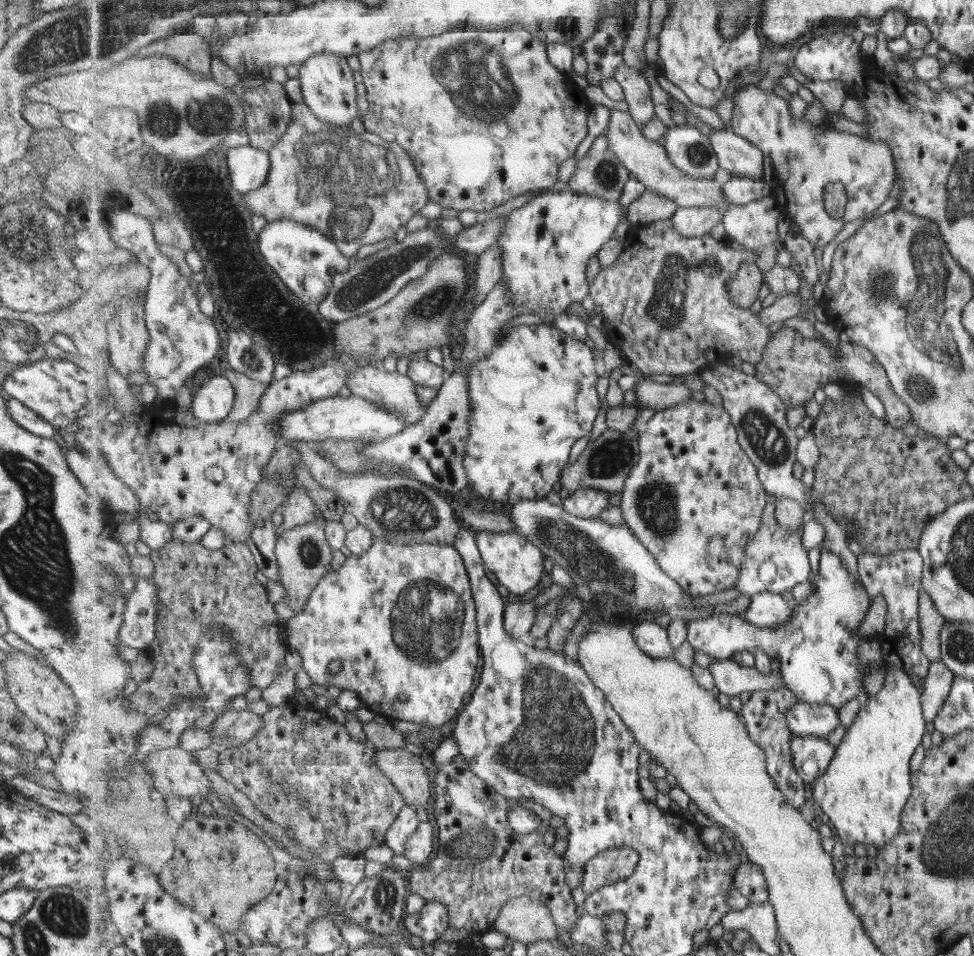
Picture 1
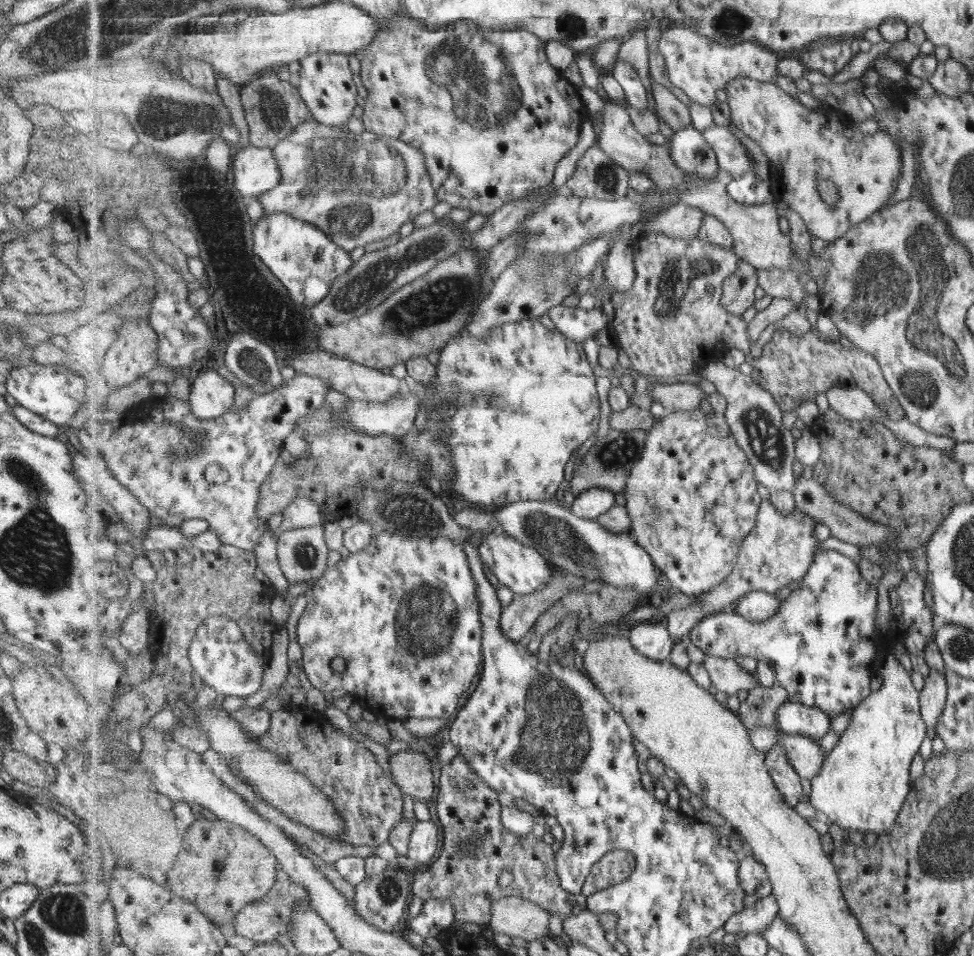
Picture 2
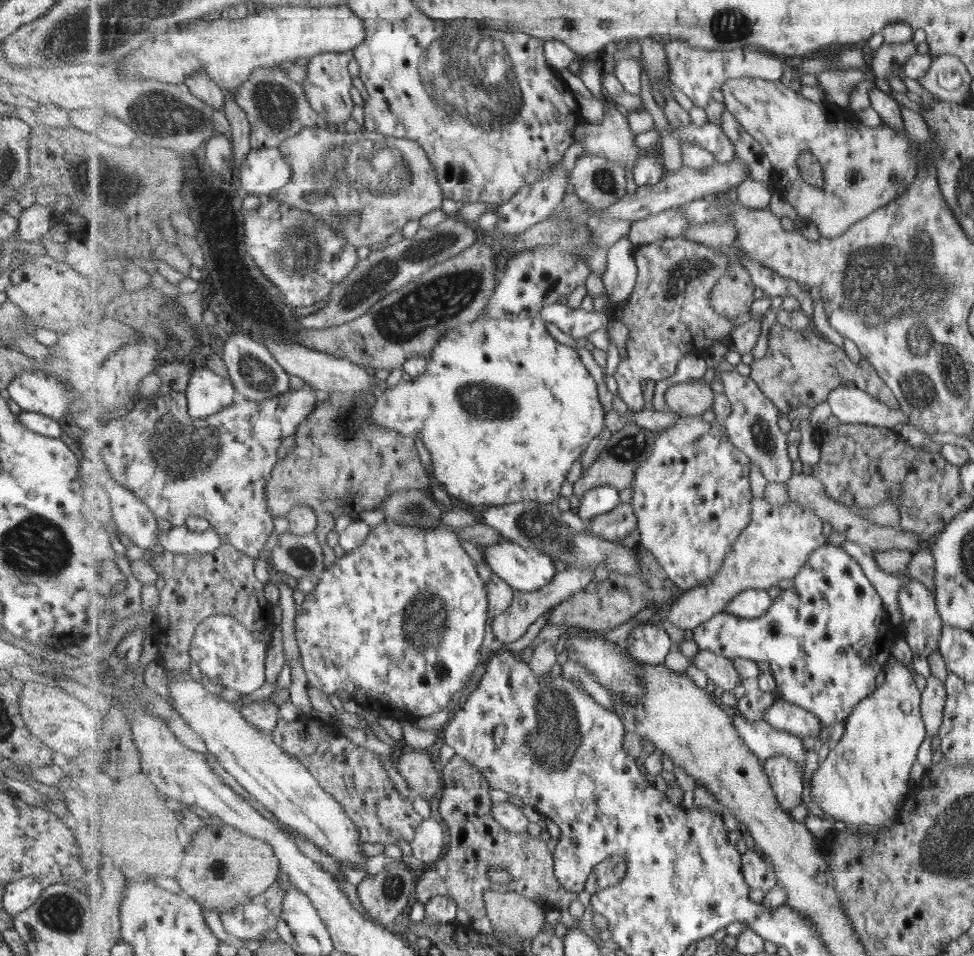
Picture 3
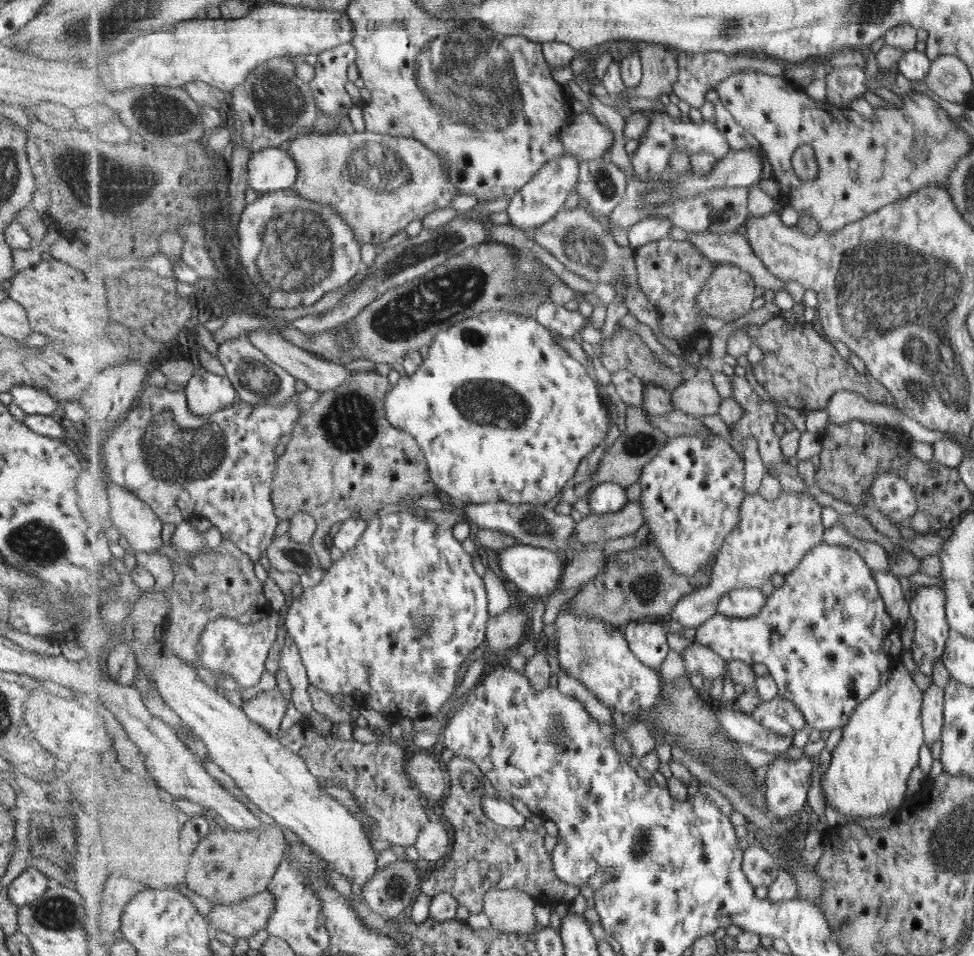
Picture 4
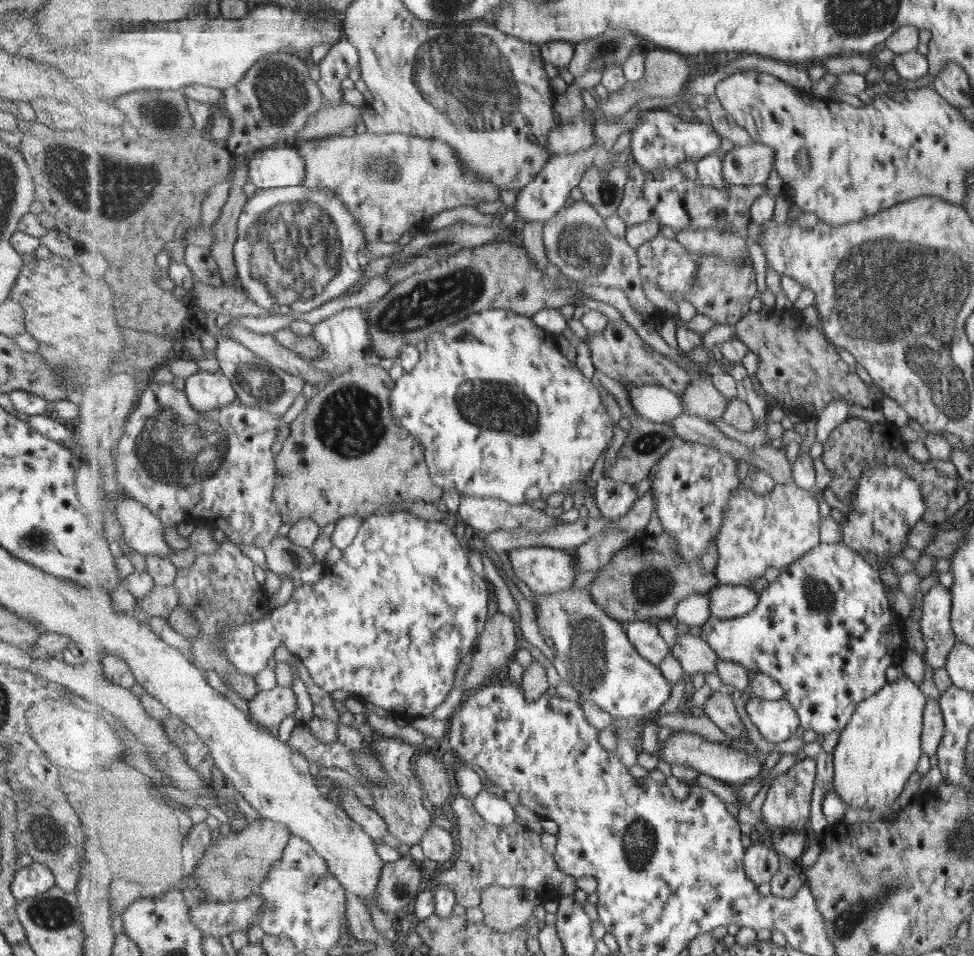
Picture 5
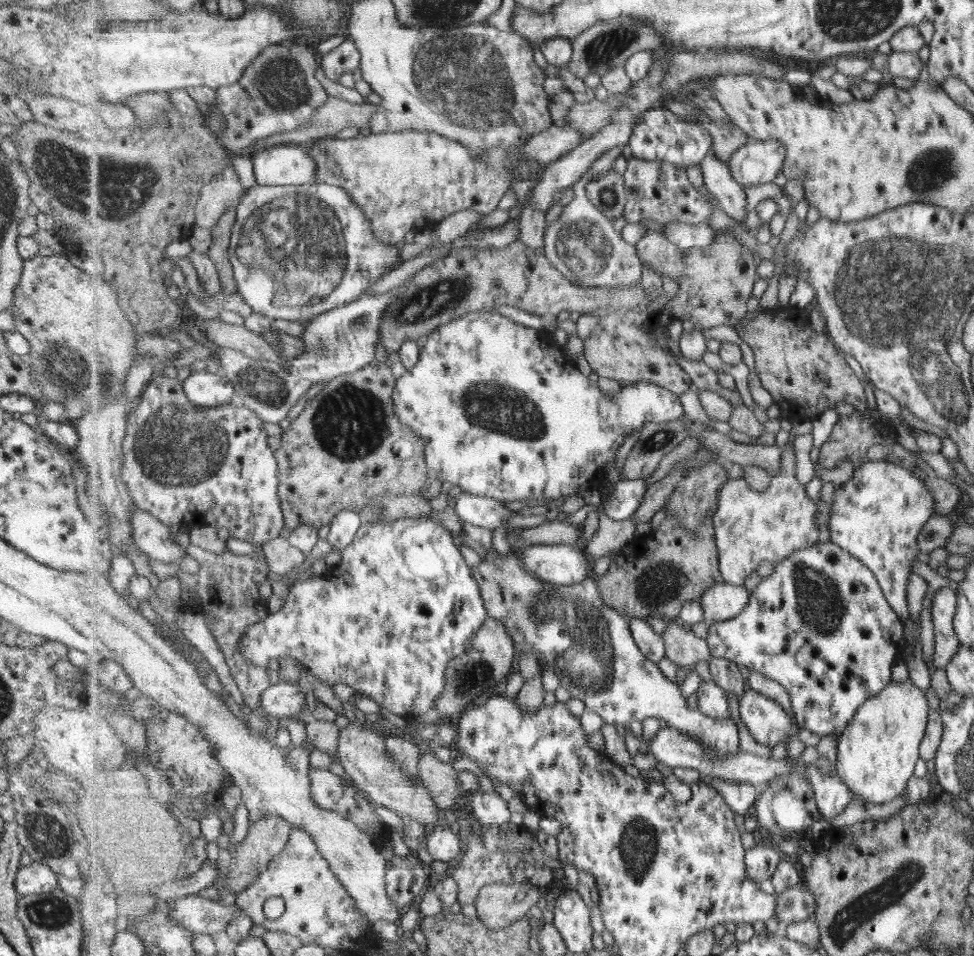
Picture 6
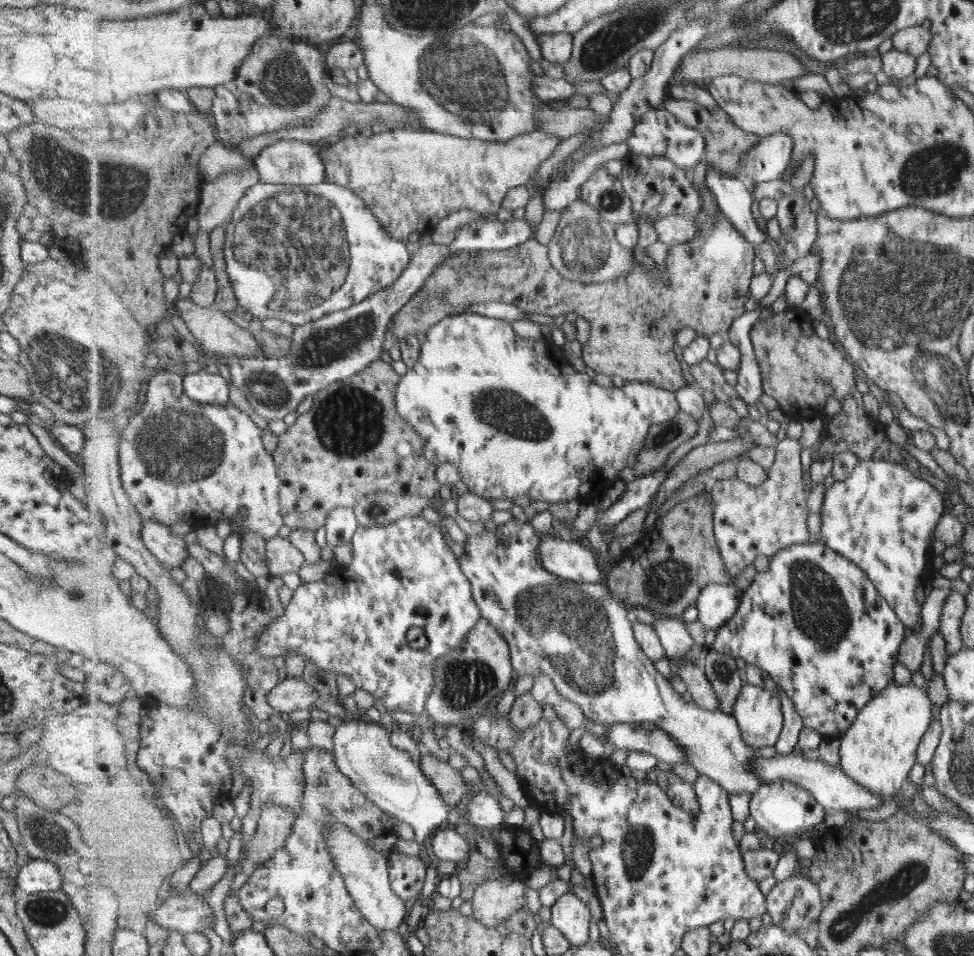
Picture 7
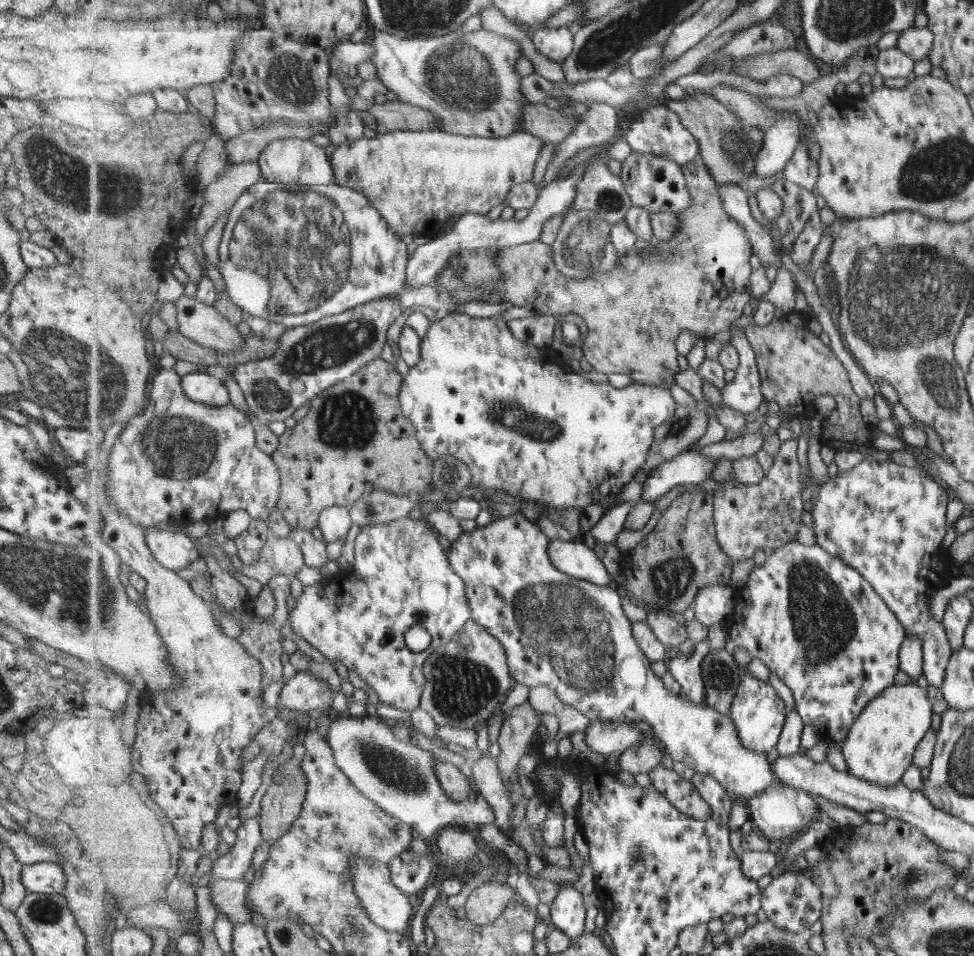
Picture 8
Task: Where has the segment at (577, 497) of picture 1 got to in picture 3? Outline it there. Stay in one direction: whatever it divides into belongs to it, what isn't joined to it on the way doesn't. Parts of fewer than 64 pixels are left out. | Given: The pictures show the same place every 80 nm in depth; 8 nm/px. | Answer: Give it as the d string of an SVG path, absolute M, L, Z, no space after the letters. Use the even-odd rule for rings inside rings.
M608 485L596 487L592 491L588 491L585 497L580 498L578 514L588 521L596 516L614 511L621 504L621 496L619 496L617 489Z

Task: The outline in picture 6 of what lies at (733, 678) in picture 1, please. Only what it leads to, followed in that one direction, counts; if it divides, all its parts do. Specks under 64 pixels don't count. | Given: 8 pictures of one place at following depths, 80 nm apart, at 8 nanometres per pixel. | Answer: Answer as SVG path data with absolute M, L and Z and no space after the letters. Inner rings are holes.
M668 620L663 633L666 656L681 668L690 670L697 662L710 662L708 640L699 638L690 627L679 620Z

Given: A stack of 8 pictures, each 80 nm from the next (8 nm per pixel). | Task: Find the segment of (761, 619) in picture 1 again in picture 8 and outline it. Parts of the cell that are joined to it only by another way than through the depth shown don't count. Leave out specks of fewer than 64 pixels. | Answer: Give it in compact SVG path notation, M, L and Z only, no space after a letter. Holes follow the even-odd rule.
M714 584L703 587L692 604L696 620L705 627L725 623L734 614L736 589Z

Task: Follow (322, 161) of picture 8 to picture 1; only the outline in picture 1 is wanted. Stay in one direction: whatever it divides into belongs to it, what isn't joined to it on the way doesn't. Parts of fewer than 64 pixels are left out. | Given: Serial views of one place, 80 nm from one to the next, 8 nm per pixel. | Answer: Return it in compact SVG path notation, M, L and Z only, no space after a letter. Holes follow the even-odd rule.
M247 144L229 147L226 164L235 190L245 194L256 191L267 182L272 160L269 151Z

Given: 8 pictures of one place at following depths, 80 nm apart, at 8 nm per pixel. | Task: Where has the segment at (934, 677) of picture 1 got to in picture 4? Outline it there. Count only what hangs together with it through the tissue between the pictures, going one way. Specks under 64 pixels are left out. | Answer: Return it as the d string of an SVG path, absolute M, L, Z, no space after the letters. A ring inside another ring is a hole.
M933 682L924 692L922 720L924 721L925 745L928 747L941 736L943 728L943 693L943 689Z

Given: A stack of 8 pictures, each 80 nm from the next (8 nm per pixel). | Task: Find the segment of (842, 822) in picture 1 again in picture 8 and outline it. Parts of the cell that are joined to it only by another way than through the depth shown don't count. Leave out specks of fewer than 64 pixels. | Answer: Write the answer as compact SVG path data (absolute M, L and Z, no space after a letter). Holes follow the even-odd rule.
M907 683L885 689L860 714L842 742L848 771L879 786L893 787L901 783L903 774L914 764L917 747L930 731L933 713L929 688Z

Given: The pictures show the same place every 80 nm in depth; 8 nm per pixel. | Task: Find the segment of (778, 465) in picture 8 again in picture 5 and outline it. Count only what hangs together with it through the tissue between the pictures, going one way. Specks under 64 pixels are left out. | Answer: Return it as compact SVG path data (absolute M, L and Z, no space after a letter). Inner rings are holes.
M794 482L777 484L775 491L759 496L737 489L729 499L724 527L717 540L720 560L716 577L719 585L753 586L757 578L765 577L769 567L779 570L791 567L801 557L821 543L821 504L814 494L799 488Z

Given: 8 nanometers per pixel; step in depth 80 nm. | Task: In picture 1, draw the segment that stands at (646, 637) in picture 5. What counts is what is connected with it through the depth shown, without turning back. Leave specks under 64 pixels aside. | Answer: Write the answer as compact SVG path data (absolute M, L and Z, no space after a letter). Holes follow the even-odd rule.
M646 619L634 627L636 643L653 658L667 658L675 653L672 647L668 629L655 623L654 620Z

